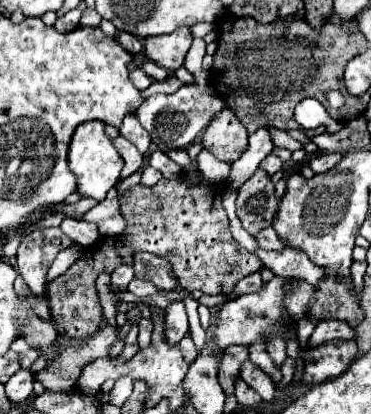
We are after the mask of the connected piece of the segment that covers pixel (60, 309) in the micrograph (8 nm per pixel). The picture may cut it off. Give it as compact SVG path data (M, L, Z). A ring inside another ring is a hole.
M182 173L178 179L172 179L172 181L160 179L154 187L146 187L140 183L128 187L120 195L122 217L126 219L126 229L120 235L104 237L102 243L82 249L82 255L78 257L78 261L60 279L54 279L48 283L50 311L56 319L56 323L64 329L64 333L70 339L86 339L102 327L102 307L100 307L100 299L96 293L96 279L100 273L112 273L120 265L132 265L134 253L138 253L138 251L150 251L154 255L168 259L174 267L174 273L176 273L182 289L186 289L186 291L198 289L208 295L230 295L240 279L262 269L262 261L254 253L242 249L232 239L232 233L228 229L228 217L220 203L220 195L226 185L210 183L208 179L204 179L202 173L196 173L190 177L186 177L186 175L188 173Z

